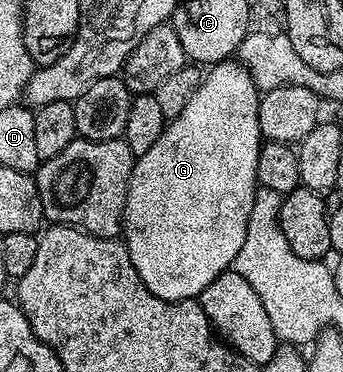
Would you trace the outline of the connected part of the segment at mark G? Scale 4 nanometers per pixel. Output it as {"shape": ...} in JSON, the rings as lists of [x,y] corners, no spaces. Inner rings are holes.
{"shape":[[[234,59],[222,60],[221,63],[206,69],[201,86],[193,98],[181,110],[181,114],[175,120],[168,120],[161,138],[153,142],[152,148],[145,150],[145,154],[137,157],[135,165],[131,168],[131,177],[129,178],[129,190],[127,191],[127,201],[123,211],[123,231],[121,239],[127,245],[129,258],[141,274],[141,282],[157,298],[166,300],[193,300],[198,298],[222,272],[228,271],[234,265],[237,258],[237,250],[245,243],[245,234],[247,233],[247,223],[249,222],[249,210],[253,210],[253,198],[257,187],[257,158],[261,147],[261,137],[259,135],[259,97],[261,93],[256,88],[253,78],[249,75],[246,68]]]}

